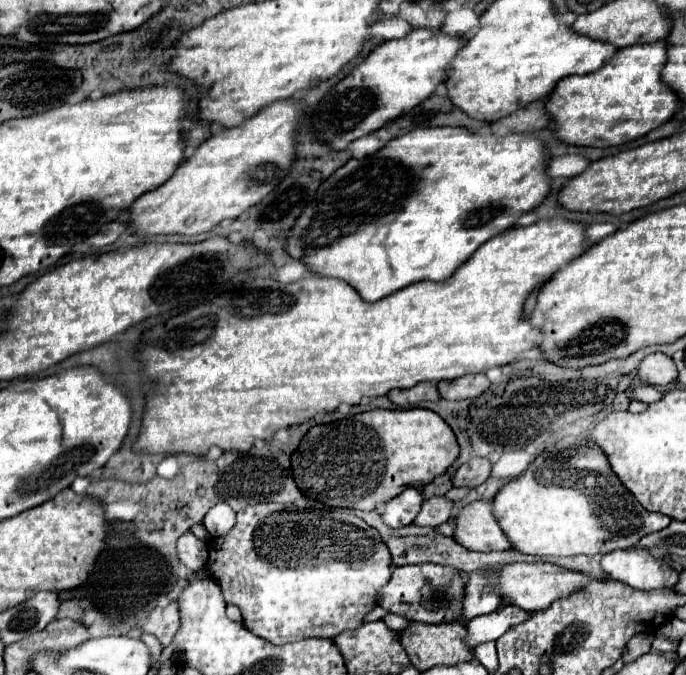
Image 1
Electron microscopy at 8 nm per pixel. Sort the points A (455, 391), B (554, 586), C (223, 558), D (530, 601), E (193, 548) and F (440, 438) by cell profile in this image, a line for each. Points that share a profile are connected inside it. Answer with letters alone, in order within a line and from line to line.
A
B D
C
E
F

